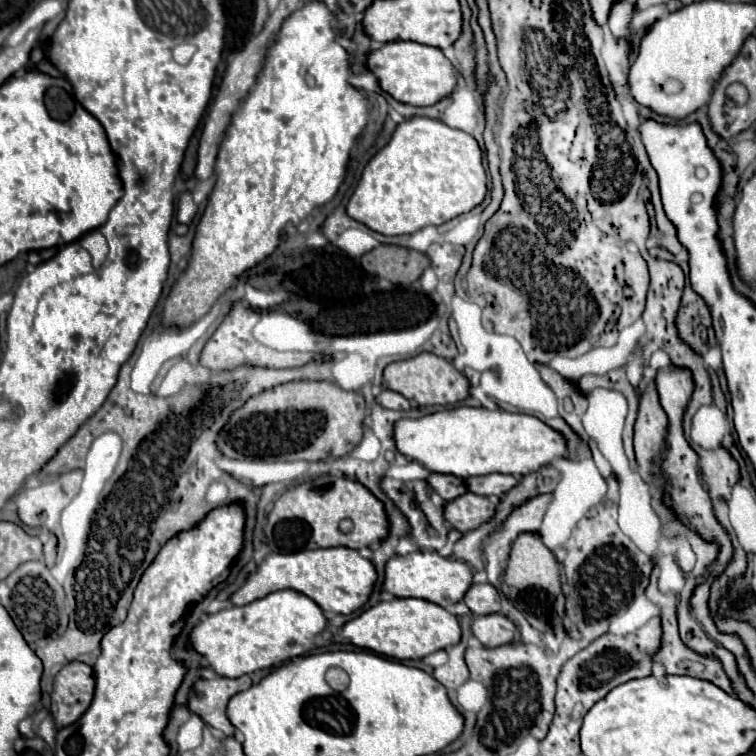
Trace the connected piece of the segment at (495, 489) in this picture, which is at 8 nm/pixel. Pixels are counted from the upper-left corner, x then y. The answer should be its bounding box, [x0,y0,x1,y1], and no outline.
[467,474,517,496]

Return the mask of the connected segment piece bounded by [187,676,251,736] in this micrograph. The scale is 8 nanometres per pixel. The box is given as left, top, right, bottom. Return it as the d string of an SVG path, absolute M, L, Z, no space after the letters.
M217 676L213 680L199 678L189 692L187 708L199 718L203 718L203 722L209 724L211 728L217 728L227 736L233 736L235 728L225 716L225 706L233 694L247 690L249 686L251 686L249 676L239 676L239 678Z

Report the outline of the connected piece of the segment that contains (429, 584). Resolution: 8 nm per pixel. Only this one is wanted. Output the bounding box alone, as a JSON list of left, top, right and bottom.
[383,550,473,606]

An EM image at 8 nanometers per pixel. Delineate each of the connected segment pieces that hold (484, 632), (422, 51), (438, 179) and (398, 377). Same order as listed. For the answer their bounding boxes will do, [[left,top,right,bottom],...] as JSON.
[[471,614,517,646],[365,42,455,106],[347,116,487,236],[383,352,469,406]]

